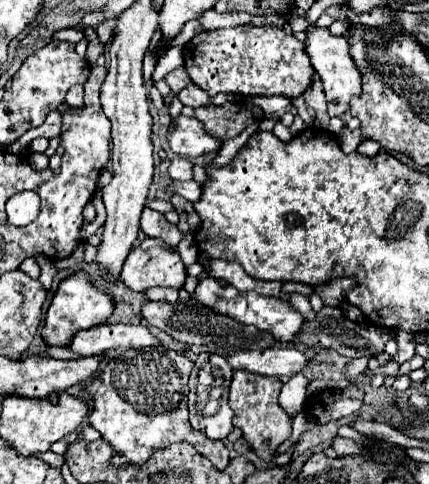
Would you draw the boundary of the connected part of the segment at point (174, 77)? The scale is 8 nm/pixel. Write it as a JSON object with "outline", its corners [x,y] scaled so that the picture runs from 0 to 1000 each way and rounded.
{"outline":[[[427,134],[417,138],[417,147],[394,151],[394,155],[385,159],[385,167],[389,167],[389,176],[399,180],[399,188],[408,188],[408,192],[417,192],[427,180],[436,180],[436,176],[445,171],[445,163],[441,163],[441,155],[436,155],[436,143],[431,143]]]}

